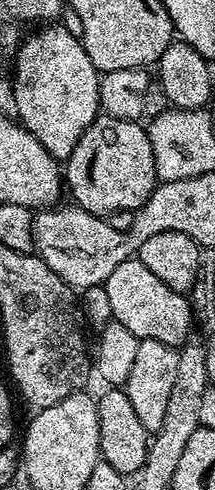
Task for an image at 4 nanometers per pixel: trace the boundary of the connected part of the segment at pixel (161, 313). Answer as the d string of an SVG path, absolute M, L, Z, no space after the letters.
M130 259L119 263L115 271L105 280L107 300L111 302L113 320L123 323L131 335L141 340L155 339L164 345L180 347L190 340L195 321L195 309L189 306L189 297L183 293L171 291L167 283L162 283L147 267L143 267L140 259Z

